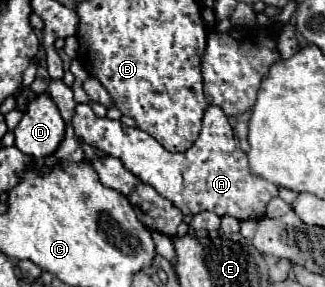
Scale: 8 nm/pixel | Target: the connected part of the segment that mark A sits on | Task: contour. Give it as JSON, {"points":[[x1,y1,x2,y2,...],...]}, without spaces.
{"points":[[77,104,75,106,75,112,73,112,73,120,71,120,73,128,75,128,75,134,79,140,91,144,93,148,109,154,109,156,115,156,119,158,125,168,129,172,133,172,143,184,149,184,153,186,163,198,167,198,173,206,177,206,183,214,197,214,201,210,209,210,209,212,215,212,217,216,233,216,237,220,261,220,265,216,265,208,269,204,271,198,277,196,277,186,275,184,269,184,267,180,263,178,257,178,249,172,249,166,247,166,247,154,239,148,239,140,233,132,233,128,229,126,229,120,225,116,225,112,219,108,219,106,209,106,205,110,205,116,203,116,203,128,201,128,201,134,197,138,197,142,183,154,173,154,169,150,163,150,163,146,151,138,147,132,139,130,139,128,129,128,125,124,121,124,119,120,109,120,109,118,97,118,91,110,89,104]]}

